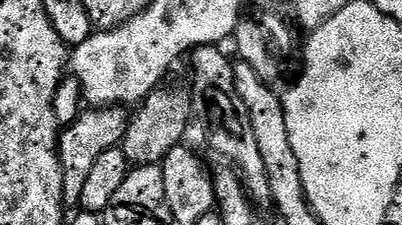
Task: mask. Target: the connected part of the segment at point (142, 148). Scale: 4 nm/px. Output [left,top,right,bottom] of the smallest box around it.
[122,87,193,168]

